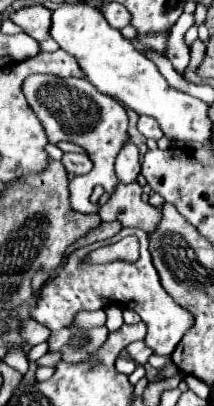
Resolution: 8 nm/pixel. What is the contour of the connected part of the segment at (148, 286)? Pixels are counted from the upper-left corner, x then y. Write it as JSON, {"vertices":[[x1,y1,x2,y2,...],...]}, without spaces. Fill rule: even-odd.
{"vertices":[[125,228,123,232,115,234,113,238,105,240,105,242,95,242,93,246,85,246,77,252,73,252,67,262,63,264,63,268,59,270,57,278,49,280,43,290,39,300,35,302,35,306,31,308,30,316,33,320,47,326,51,330,51,336,47,340,49,344,49,352,59,352,61,360,67,364,79,364,79,362,91,362,97,356,99,346,107,340,107,330,105,328,91,328,91,330,83,330,77,328,75,316,83,310,97,310,101,306,109,306,113,302,119,302,131,310,135,310,141,320,147,324,147,336,144,338,145,344,155,352,155,354,171,354,175,350,175,346,179,344,179,340,183,338,185,330,191,328,193,324,193,314,185,308,181,308,171,296,167,296,167,292,161,288,159,284,159,276,157,270,151,264,151,254,147,250,147,234,139,228],[121,236,137,236,141,242,141,256,137,262,109,262,105,266,91,266,85,264,85,256,89,252,93,252,95,248,101,248,105,244,113,244,117,242],[77,334,85,334,89,336,89,344,83,350,73,352,69,348,69,338,77,336]]}

